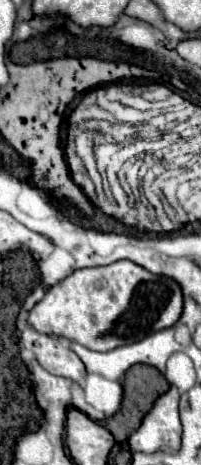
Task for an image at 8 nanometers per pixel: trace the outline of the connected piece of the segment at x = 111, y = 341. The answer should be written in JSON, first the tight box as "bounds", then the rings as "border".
{"bounds":[29,260,183,352],"border":[[[117,260],[101,268],[75,270],[51,286],[45,298],[31,308],[29,322],[37,332],[63,336],[89,350],[107,352],[173,326],[181,310],[183,296],[175,280],[151,274],[131,260]]]}

